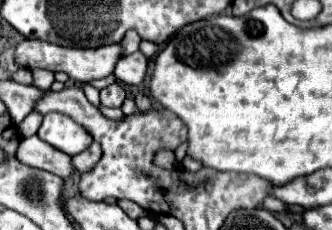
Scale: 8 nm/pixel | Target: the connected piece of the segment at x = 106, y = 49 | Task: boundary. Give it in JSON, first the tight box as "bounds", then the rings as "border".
{"bounds":[16,40,122,84],"border":[[[22,40],[16,46],[16,62],[24,68],[48,68],[52,72],[66,72],[72,80],[84,84],[84,82],[92,82],[96,78],[106,78],[114,72],[116,62],[122,58],[122,46],[120,44],[110,44],[110,46],[102,46],[96,50],[90,48],[62,48],[56,44],[50,44],[46,40]]]}

